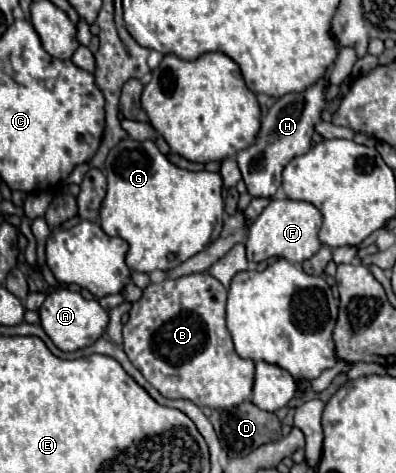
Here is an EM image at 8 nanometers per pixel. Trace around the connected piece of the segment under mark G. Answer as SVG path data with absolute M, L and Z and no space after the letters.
M122 139L106 157L108 189L100 207L100 225L106 235L128 241L126 265L130 271L168 271L204 251L222 229L222 179L210 171L186 171L172 165L154 141Z

